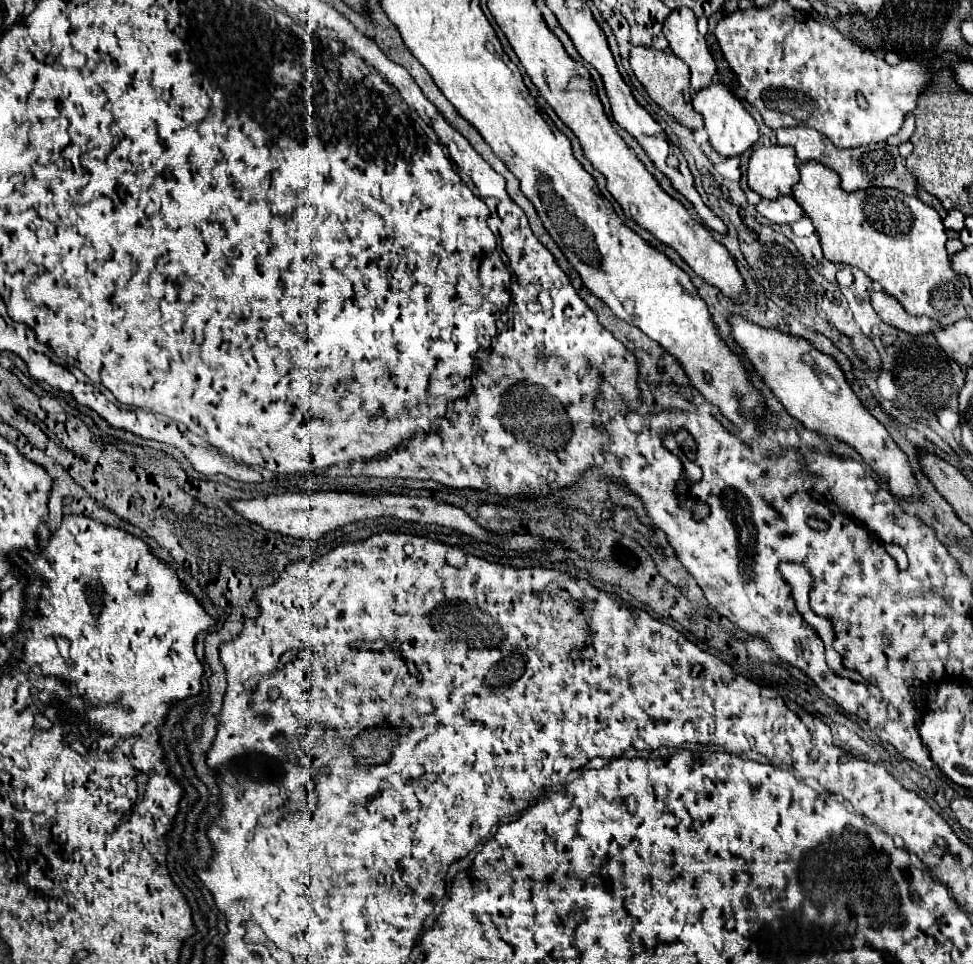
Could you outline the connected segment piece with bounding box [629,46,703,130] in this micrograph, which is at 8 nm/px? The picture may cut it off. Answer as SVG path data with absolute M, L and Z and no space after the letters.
M633 46L629 54L629 64L637 76L637 80L645 86L647 94L655 104L659 104L669 116L673 116L679 124L687 126L689 130L703 128L703 116L699 116L691 106L691 88L687 78L687 66L681 58L677 58L671 50L657 50L645 46Z

